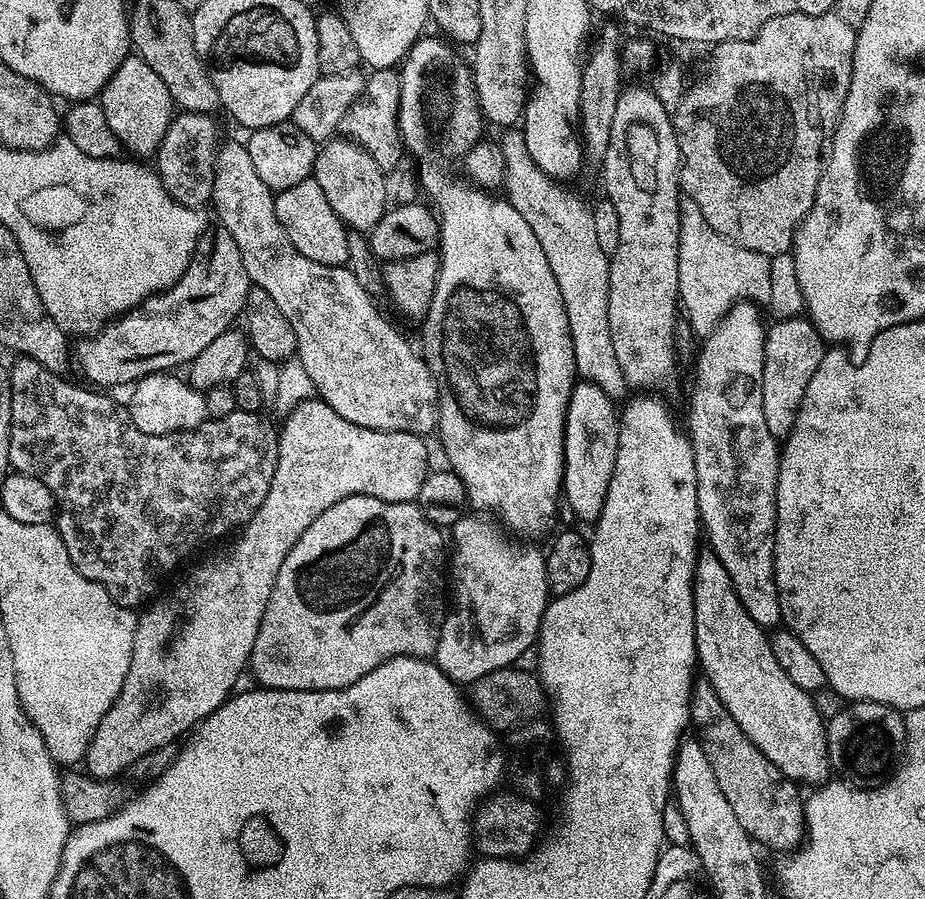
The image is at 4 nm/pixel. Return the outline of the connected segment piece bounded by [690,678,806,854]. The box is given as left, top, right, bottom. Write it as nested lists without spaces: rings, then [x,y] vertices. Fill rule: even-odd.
[[[700,678],[693,683],[690,710],[691,723],[700,727],[698,739],[714,770],[714,778],[718,778],[718,787],[726,794],[726,802],[730,802],[742,830],[746,830],[757,845],[777,848],[780,854],[793,851],[806,836],[805,797],[796,781],[786,778],[782,770],[778,770],[778,766],[774,766],[774,762],[742,734],[742,726],[730,718],[730,710],[722,706],[708,680]]]

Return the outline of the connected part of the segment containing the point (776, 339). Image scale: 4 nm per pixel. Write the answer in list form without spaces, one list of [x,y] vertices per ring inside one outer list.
[[[803,315],[777,320],[767,329],[764,337],[764,365],[762,366],[762,418],[766,418],[766,430],[777,442],[783,442],[794,430],[794,418],[798,418],[802,406],[802,394],[818,370],[826,351],[826,341],[818,334],[812,321]]]

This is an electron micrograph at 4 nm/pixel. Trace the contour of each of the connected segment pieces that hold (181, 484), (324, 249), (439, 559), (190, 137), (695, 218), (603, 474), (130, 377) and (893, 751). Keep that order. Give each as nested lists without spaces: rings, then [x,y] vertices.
[[[17,355],[13,364],[10,364],[10,379],[12,382],[12,405],[10,406],[10,462],[15,471],[26,474],[30,478],[38,478],[38,482],[46,482],[46,486],[52,491],[52,495],[56,498],[56,514],[54,517],[54,527],[60,533],[62,542],[66,546],[66,554],[70,554],[70,562],[74,562],[77,570],[86,578],[96,580],[98,586],[102,586],[106,590],[106,594],[110,594],[110,598],[114,598],[114,602],[118,602],[123,608],[133,610],[139,609],[145,602],[151,601],[153,597],[161,591],[160,583],[164,580],[167,572],[172,572],[195,548],[200,548],[203,544],[208,544],[211,540],[220,540],[227,532],[235,533],[237,530],[243,529],[254,513],[258,510],[258,506],[262,506],[262,498],[266,498],[266,494],[270,490],[270,482],[274,478],[274,466],[278,462],[278,442],[280,441],[277,429],[272,429],[272,424],[268,420],[259,420],[261,417],[254,412],[242,412],[237,410],[234,414],[226,414],[226,418],[221,420],[213,420],[211,418],[205,420],[201,428],[196,428],[193,432],[175,432],[174,434],[166,434],[165,436],[155,436],[154,434],[142,434],[142,430],[138,430],[138,426],[134,426],[134,422],[128,413],[127,403],[115,400],[115,395],[105,394],[100,390],[93,390],[91,387],[85,386],[83,383],[71,384],[70,381],[58,372],[47,372],[38,362],[34,362],[34,358],[29,356]]]
[[[314,178],[298,182],[298,186],[290,186],[290,190],[275,193],[275,197],[278,222],[302,255],[335,268],[347,265],[346,226],[336,217],[334,210],[330,210],[330,202],[326,202],[326,194],[322,194],[322,186],[318,186]]]
[[[351,496],[342,498],[330,510],[318,514],[310,526],[306,526],[306,534],[294,542],[294,550],[286,554],[282,566],[278,570],[278,578],[274,582],[274,590],[270,590],[270,602],[266,602],[266,610],[262,614],[262,622],[258,626],[258,634],[254,638],[252,653],[247,667],[252,668],[255,683],[261,688],[277,688],[278,690],[302,690],[303,692],[325,692],[338,690],[358,682],[370,670],[374,670],[382,662],[393,660],[399,656],[435,657],[440,627],[446,615],[446,536],[441,529],[422,514],[415,502],[386,502],[382,498],[369,496]]]
[[[181,111],[173,115],[166,138],[162,138],[154,157],[154,171],[166,194],[187,208],[203,209],[212,199],[218,147],[216,124],[212,120],[215,119],[207,112]]]
[[[688,197],[680,202],[678,278],[680,304],[697,337],[712,333],[735,303],[766,304],[770,296],[770,259],[758,251],[738,247],[718,234]]]
[[[580,380],[572,387],[570,402],[566,406],[564,423],[564,483],[562,500],[580,520],[595,522],[600,519],[602,506],[606,506],[606,494],[610,490],[610,478],[614,474],[620,417],[617,405],[598,386]]]
[[[223,226],[217,227],[217,232],[204,231],[182,278],[174,282],[171,288],[165,292],[159,292],[153,296],[147,296],[136,308],[125,312],[114,320],[109,320],[99,332],[83,337],[80,345],[75,345],[74,360],[80,363],[80,372],[83,379],[89,385],[100,390],[116,390],[119,384],[135,385],[143,376],[149,376],[152,372],[167,372],[176,370],[176,367],[186,366],[198,354],[202,354],[203,348],[218,334],[222,334],[227,328],[233,327],[241,319],[246,302],[246,294],[250,287],[250,281],[246,274],[246,266],[242,266],[242,254],[238,254],[238,246],[234,238]]]
[[[854,700],[843,706],[845,708],[834,713],[832,720],[830,716],[826,724],[831,771],[848,782],[883,781],[901,759],[908,741],[901,709],[873,700]]]

